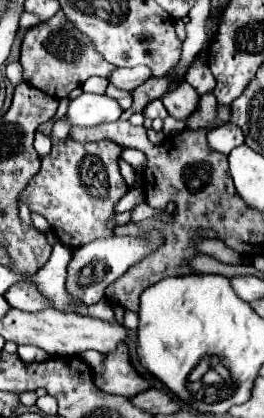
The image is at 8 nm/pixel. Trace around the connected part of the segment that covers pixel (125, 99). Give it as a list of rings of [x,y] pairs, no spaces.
[[[108,85],[106,95],[112,97],[112,99],[116,99],[118,105],[120,105],[122,109],[130,109],[130,105],[132,105],[132,95],[130,95],[128,91],[120,91],[120,89],[116,89],[114,85]]]

